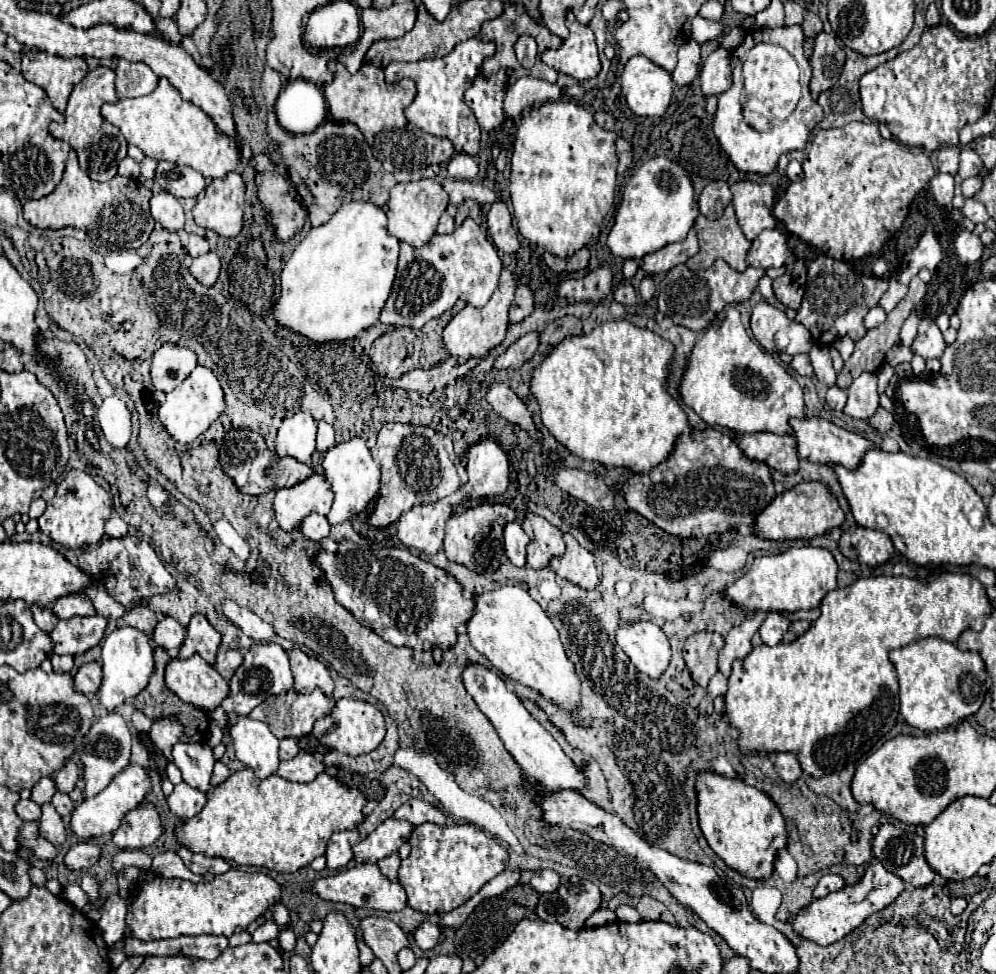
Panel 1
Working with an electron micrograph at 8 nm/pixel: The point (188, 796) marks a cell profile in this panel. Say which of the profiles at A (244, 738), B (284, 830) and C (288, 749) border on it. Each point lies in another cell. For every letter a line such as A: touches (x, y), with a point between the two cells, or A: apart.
A: apart
B: touches (199, 811)
C: apart

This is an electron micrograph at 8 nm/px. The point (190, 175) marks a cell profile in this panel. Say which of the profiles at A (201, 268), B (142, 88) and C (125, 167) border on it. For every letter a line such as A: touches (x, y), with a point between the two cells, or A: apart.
A: apart
B: apart
C: apart

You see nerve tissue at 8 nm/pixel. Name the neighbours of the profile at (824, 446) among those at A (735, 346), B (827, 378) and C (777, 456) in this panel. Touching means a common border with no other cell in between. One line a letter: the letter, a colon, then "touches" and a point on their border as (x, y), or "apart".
A: touches (792, 426)
B: apart
C: touches (796, 446)

